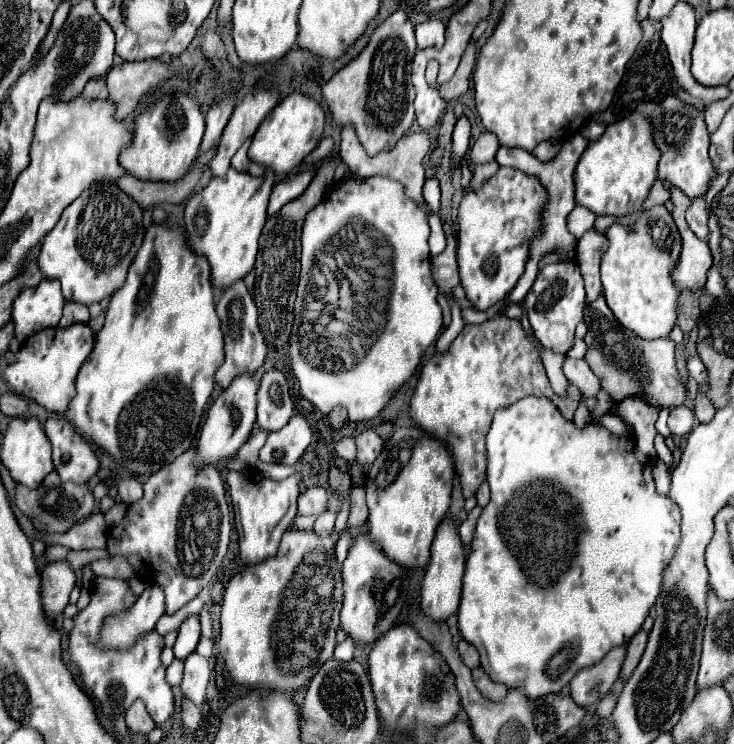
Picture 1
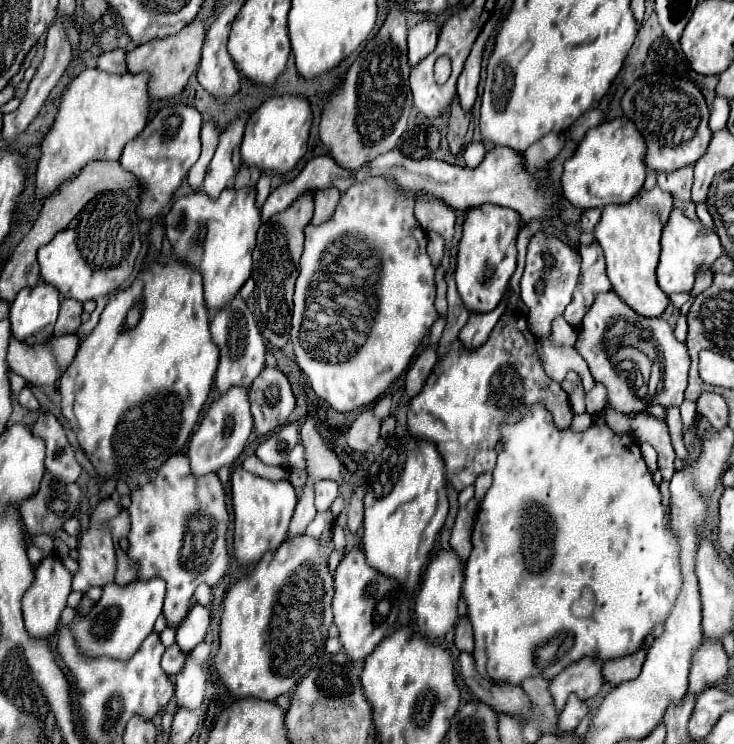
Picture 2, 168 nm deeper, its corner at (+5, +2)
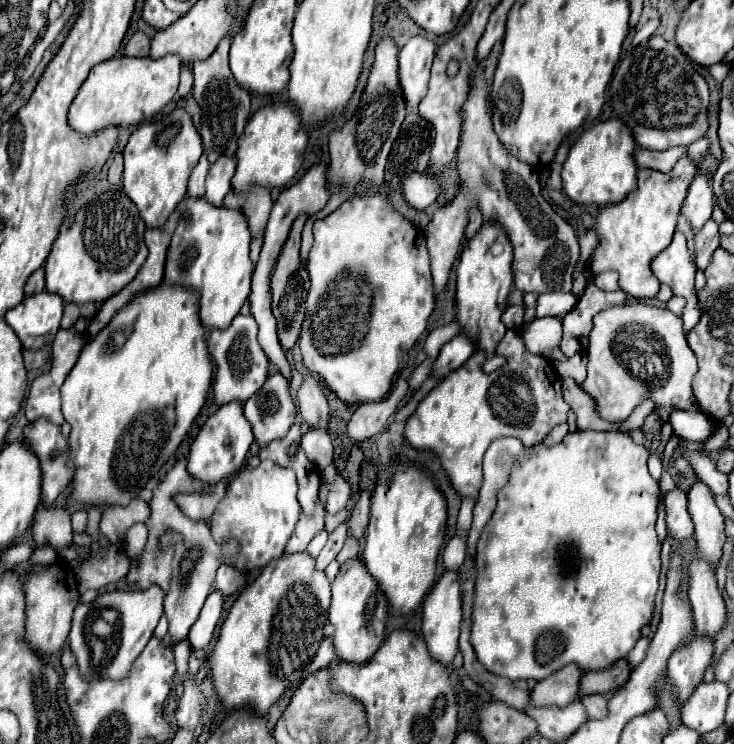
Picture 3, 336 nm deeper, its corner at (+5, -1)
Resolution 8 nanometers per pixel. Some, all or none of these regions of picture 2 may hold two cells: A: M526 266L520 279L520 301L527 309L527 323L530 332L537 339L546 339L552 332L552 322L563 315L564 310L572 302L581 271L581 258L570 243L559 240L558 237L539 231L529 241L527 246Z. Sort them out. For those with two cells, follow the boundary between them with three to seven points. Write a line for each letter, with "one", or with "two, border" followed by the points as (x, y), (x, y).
A: one

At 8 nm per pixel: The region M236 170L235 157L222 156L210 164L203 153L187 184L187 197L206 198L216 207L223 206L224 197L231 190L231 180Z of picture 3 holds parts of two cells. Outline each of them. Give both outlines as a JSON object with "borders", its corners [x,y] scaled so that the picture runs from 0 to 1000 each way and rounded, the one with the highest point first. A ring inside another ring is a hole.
{"borders":[[[[277,206],[267,226],[262,230],[255,247],[255,265],[278,266],[279,242],[287,220],[283,218],[282,208]]],[[[302,210],[287,220],[279,242],[278,266],[294,278],[304,277],[305,265],[315,255],[315,242],[322,228],[320,211]]]]}

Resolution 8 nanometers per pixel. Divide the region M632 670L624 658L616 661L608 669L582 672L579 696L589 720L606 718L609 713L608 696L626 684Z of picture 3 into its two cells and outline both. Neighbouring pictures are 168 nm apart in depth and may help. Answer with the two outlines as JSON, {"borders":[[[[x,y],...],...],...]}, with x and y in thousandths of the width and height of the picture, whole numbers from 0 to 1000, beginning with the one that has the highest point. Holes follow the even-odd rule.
{"borders":[[[[850,884],[839,888],[828,899],[793,903],[789,925],[790,938],[808,933],[834,934],[838,927],[853,919],[861,901],[860,894]]],[[[798,934],[798,937],[792,938],[792,942],[798,952],[802,968],[819,968],[819,965],[826,965],[827,958],[830,958],[828,934]]]]}

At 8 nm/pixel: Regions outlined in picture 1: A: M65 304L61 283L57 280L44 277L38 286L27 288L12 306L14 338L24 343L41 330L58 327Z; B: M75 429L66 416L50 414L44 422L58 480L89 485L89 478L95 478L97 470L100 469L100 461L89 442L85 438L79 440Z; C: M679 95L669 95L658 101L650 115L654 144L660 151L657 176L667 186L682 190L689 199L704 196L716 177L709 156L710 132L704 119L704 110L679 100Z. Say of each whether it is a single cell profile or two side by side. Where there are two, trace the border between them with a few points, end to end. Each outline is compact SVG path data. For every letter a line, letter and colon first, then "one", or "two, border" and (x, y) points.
A: one
B: one
C: one

